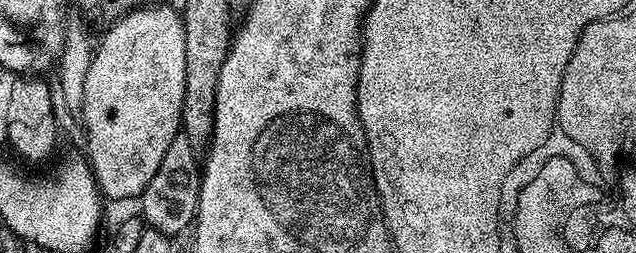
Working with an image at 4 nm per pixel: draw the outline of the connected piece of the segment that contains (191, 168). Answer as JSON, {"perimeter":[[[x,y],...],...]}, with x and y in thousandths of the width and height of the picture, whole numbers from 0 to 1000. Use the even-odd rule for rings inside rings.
{"perimeter":[[[286,522],[274,538],[274,553],[267,565],[267,585],[261,585],[261,617],[255,617],[255,648],[248,664],[248,680],[242,680],[242,711],[236,711],[236,727],[230,727],[226,763],[217,787],[217,810],[222,814],[223,858],[234,897],[248,909],[266,933],[278,933],[289,905],[300,897],[308,870],[308,826],[314,802],[314,708],[318,700],[318,656],[311,636],[308,644],[310,581],[303,577],[302,557]]]}

